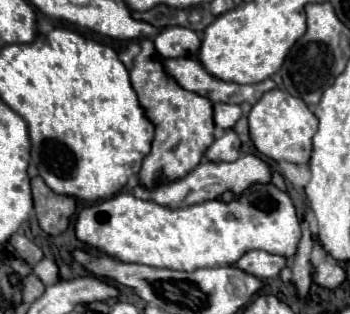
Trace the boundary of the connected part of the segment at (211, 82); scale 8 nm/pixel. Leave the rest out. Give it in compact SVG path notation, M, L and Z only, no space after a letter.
M157 55L157 61L163 65L165 73L175 79L183 89L197 93L201 97L207 97L211 103L257 103L265 91L275 89L273 79L265 79L261 83L253 85L237 85L237 83L225 83L215 77L211 77L203 65L195 57L175 57L175 59L163 59Z

